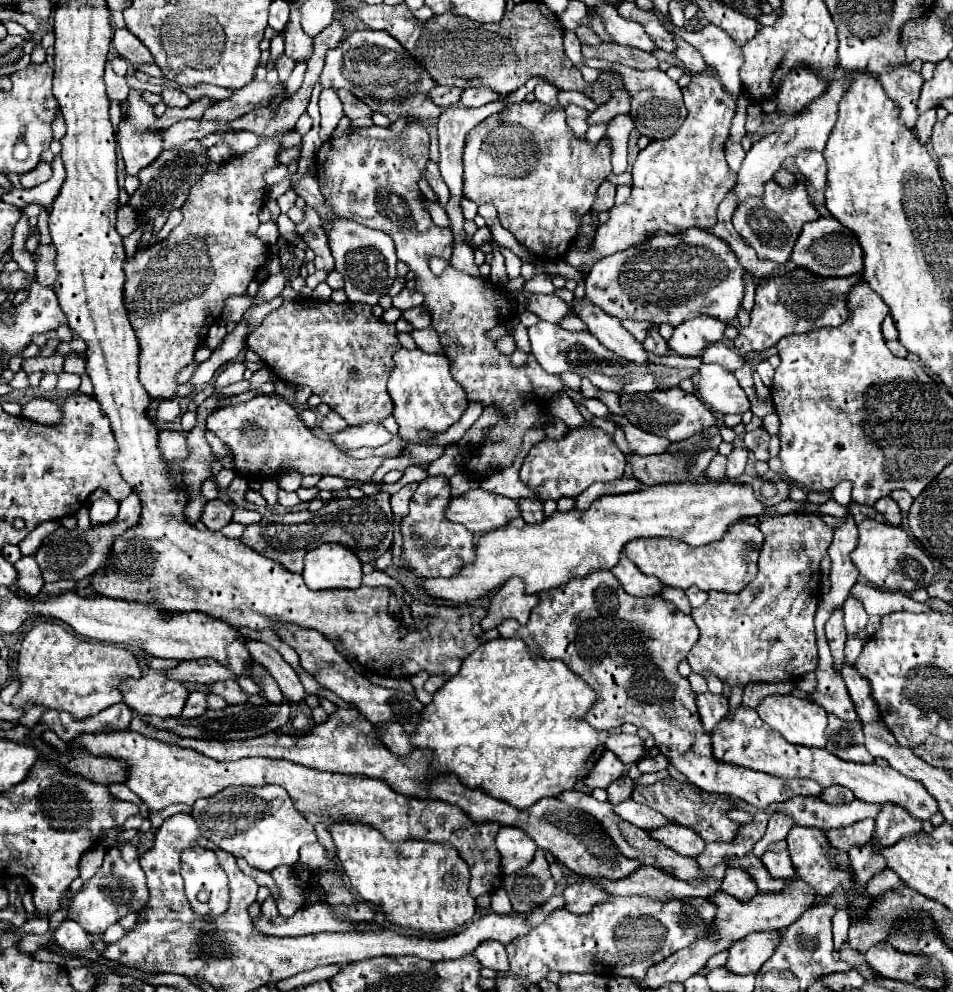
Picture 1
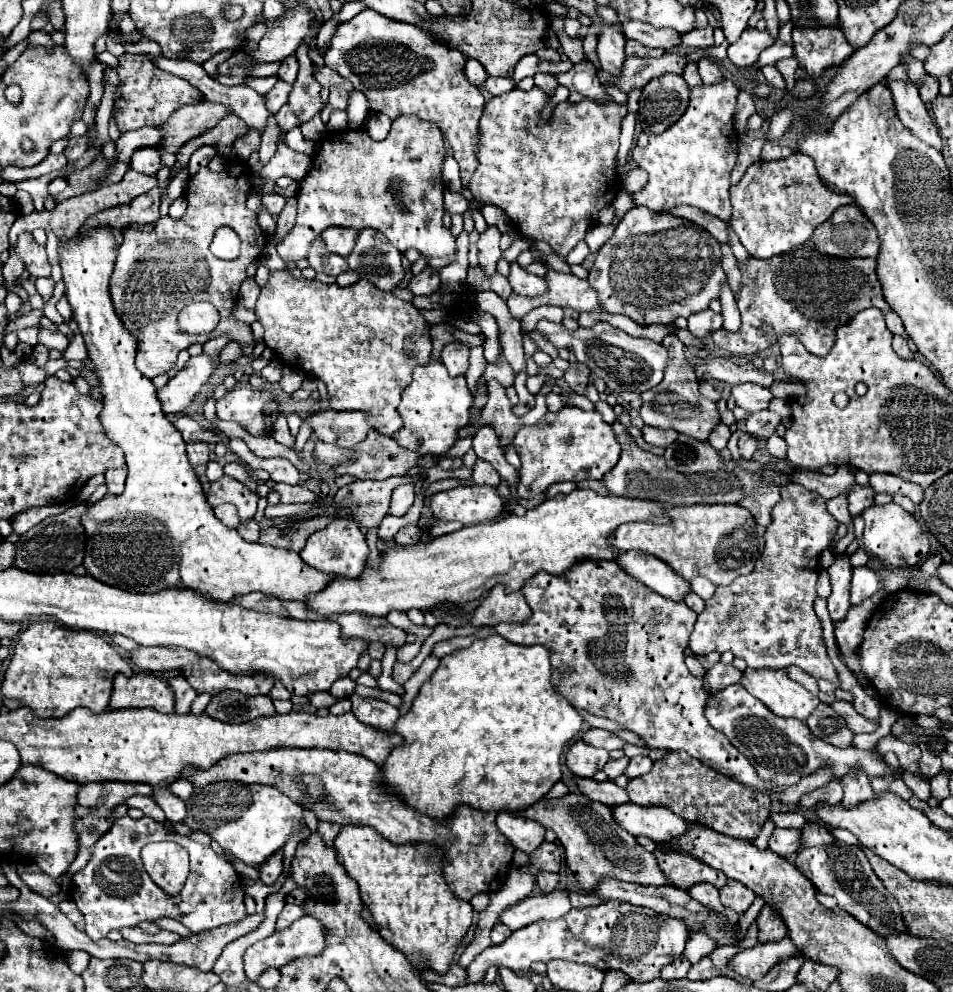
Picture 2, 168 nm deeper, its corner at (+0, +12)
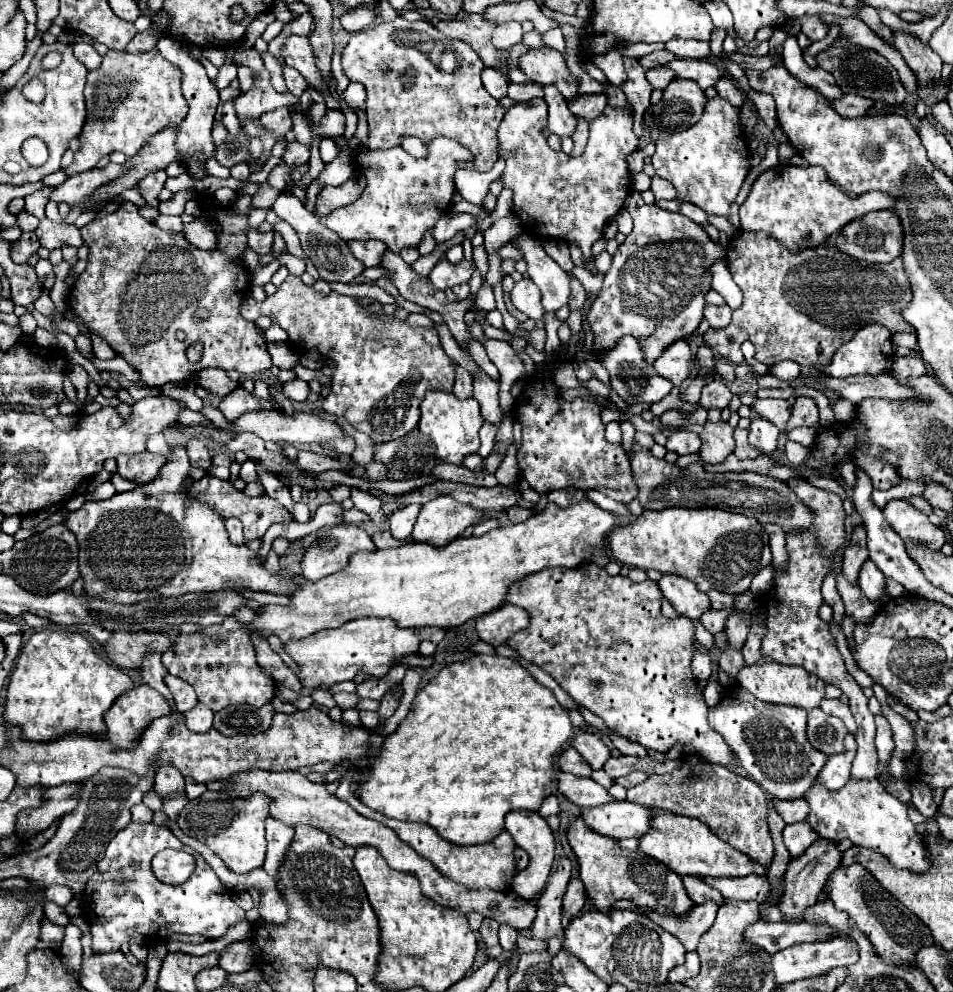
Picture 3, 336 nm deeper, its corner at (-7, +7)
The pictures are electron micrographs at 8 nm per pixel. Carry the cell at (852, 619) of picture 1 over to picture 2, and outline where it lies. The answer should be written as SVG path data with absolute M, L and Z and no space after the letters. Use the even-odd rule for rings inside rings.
M868 566L854 568L852 588L850 588L850 602L852 604L860 604L864 598L874 596L878 590L880 590L880 582L878 582L874 570L870 570Z

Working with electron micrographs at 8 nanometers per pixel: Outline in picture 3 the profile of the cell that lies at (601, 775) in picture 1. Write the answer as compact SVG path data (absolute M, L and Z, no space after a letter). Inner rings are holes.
M567 747L565 753L561 753L561 757L559 757L559 769L565 771L565 773L573 773L577 777L591 777L591 773L593 773L589 763L573 747Z

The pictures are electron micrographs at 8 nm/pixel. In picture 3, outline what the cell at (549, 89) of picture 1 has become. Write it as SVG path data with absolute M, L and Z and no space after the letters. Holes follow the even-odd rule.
M545 85L543 93L545 93L543 99L549 105L549 125L547 125L549 131L559 137L565 137L565 135L571 137L575 131L575 117L567 107L565 97L553 85Z

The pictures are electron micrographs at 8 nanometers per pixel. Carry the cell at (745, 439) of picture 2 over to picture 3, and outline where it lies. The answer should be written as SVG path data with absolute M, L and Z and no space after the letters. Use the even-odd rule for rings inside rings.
M757 417L751 421L749 425L749 443L759 449L761 453L773 453L777 447L777 437L779 437L779 429L775 425L771 425L769 421Z

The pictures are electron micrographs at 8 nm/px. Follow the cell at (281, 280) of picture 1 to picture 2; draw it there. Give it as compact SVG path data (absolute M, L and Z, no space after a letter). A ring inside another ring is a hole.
M416 116L394 120L388 138L382 142L372 140L364 130L328 134L318 144L312 168L300 184L296 226L278 246L278 254L284 262L304 260L308 252L306 242L312 242L330 226L344 226L380 230L400 252L416 248L422 256L448 256L454 260L454 236L442 234L444 156L446 148L440 128Z

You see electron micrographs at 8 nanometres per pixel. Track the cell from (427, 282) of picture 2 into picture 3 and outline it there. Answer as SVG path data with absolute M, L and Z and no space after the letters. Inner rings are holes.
M447 259L445 261L439 261L433 271L429 273L429 281L433 283L435 289L449 289L449 287L455 287L455 285L461 285L461 283L467 283L471 279L471 273L473 273L475 265L473 261L461 261L457 265L449 263Z

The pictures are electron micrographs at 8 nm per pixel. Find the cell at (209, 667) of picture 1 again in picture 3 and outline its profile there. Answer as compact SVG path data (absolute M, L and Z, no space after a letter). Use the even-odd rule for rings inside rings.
M113 631L113 639L105 643L109 659L123 669L141 669L143 659L149 653L165 653L173 649L173 641L163 633L119 633Z

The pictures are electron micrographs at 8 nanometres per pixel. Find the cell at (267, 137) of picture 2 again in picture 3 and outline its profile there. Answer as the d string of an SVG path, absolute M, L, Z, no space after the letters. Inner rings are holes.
M265 181L265 183L259 185L259 191L253 195L253 205L255 205L255 207L265 207L265 209L269 209L269 207L273 205L273 199L277 199L281 193L283 193L283 191L271 187L271 185Z

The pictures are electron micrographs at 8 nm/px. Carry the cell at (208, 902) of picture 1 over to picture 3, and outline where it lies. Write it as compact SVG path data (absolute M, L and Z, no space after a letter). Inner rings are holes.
M129 823L107 845L103 861L89 877L85 887L83 913L91 921L91 937L95 953L119 951L123 943L153 945L161 943L169 933L203 935L207 939L223 937L237 921L247 921L245 911L233 901L233 891L227 889L207 861L189 847L195 857L195 871L187 883L171 887L161 883L151 871L151 859L161 849L185 849L185 845L167 827L153 823Z

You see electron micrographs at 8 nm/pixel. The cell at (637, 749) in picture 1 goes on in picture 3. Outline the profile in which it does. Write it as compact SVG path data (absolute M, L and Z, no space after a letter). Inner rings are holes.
M577 731L573 735L571 745L585 757L585 761L593 769L603 769L605 761L611 757L609 747L597 735L591 735L591 733L585 733L585 731Z

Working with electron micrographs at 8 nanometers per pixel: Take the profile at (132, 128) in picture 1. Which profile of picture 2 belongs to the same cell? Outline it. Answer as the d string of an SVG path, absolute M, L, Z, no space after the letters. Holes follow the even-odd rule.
M142 148L142 150L134 152L130 168L136 170L136 172L154 176L160 170L160 154L158 154L158 150L156 148Z

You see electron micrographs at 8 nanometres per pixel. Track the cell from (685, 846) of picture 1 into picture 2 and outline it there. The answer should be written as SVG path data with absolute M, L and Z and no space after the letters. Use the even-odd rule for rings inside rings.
M626 802L620 806L612 806L612 812L614 820L618 820L618 824L626 828L626 832L630 832L632 836L646 836L654 842L668 842L672 838L678 838L688 828L686 820L662 806L646 808Z

